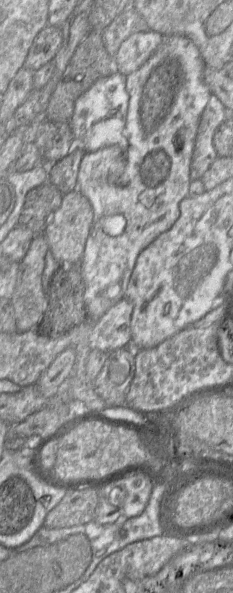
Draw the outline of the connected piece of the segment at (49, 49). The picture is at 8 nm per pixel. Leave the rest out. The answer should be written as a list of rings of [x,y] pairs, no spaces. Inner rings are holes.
[[[48,24],[33,40],[24,66],[34,72],[46,63],[53,61],[61,42],[61,28]]]

